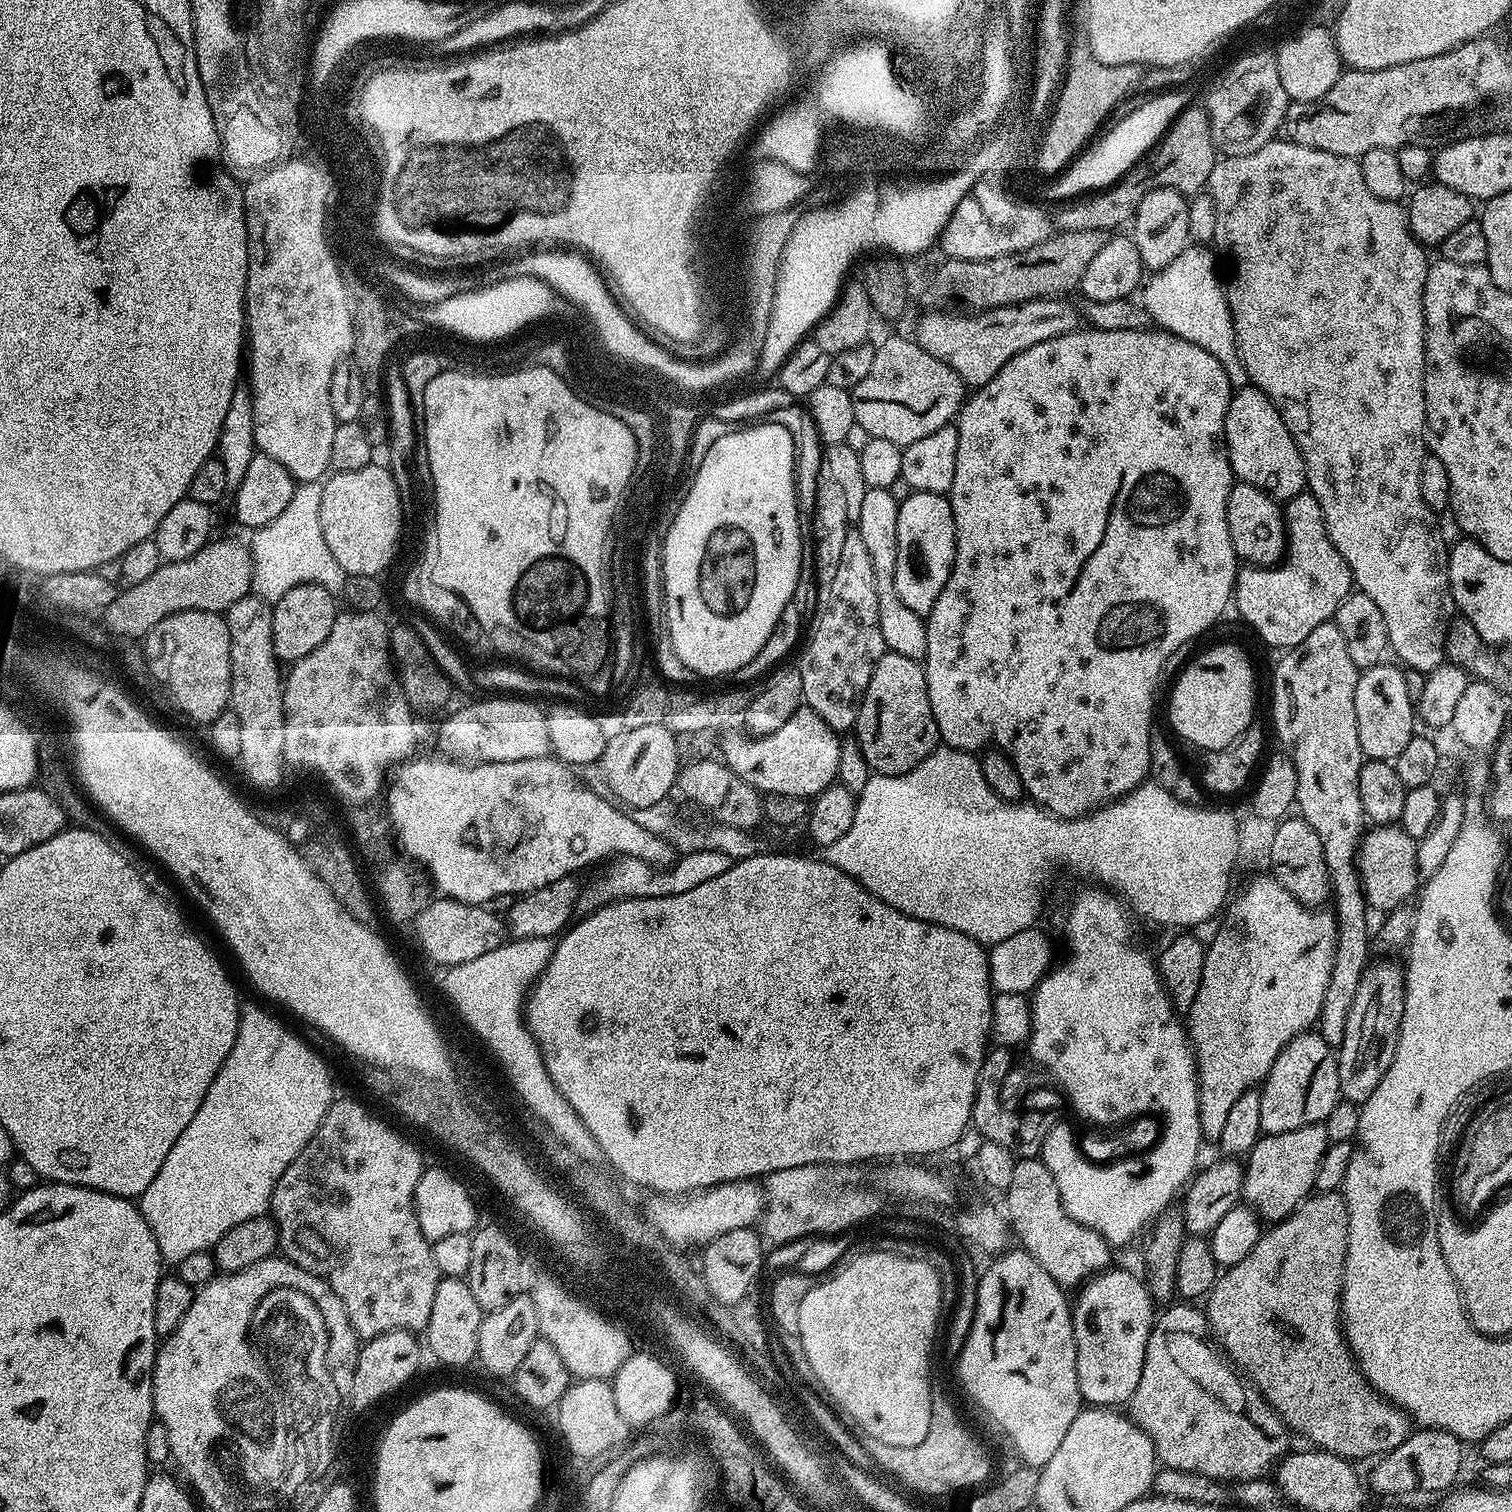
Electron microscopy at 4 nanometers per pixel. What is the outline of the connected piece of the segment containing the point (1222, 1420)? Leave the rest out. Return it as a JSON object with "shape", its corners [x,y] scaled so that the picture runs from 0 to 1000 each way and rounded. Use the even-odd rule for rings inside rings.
{"shape":[[[767,881],[760,882],[755,911],[747,931],[748,939],[761,951],[765,966],[771,971],[817,980],[838,977],[845,968],[841,965],[841,955],[839,955],[825,939],[820,942],[820,937],[810,934],[810,931],[807,931],[804,926],[799,926],[788,913],[783,913],[783,910],[778,907],[778,902],[772,899],[772,892],[770,892],[770,884],[767,884]]]}

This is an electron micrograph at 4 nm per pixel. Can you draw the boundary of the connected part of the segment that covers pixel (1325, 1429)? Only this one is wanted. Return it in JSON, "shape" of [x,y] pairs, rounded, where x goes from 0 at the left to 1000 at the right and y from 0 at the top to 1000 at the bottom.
{"shape":[[[886,788],[868,790],[861,794],[850,807],[843,808],[839,812],[841,812],[839,815],[839,813],[834,814],[829,827],[827,827],[827,829],[824,829],[824,832],[821,832],[821,835],[819,835],[815,839],[809,839],[805,843],[804,850],[802,851],[798,858],[798,862],[799,862],[799,865],[798,864],[798,876],[803,882],[804,880],[804,888],[808,892],[810,891],[812,894],[812,896],[811,895],[812,899],[823,910],[823,909],[825,909],[831,915],[829,916],[830,920],[835,923],[844,937],[849,942],[850,940],[852,941],[858,949],[863,950],[868,954],[866,956],[883,963],[886,963],[892,967],[902,966],[904,963],[912,964],[917,962],[917,960],[921,960],[922,956],[927,956],[927,954],[930,954],[931,948],[935,946],[935,942],[931,934],[924,931],[923,929],[919,928],[915,923],[907,919],[905,912],[899,908],[897,899],[895,898],[894,894],[892,892],[892,888],[889,885],[886,866],[886,851],[889,847],[889,835],[890,835],[890,824],[892,823],[892,801],[888,790]]]}

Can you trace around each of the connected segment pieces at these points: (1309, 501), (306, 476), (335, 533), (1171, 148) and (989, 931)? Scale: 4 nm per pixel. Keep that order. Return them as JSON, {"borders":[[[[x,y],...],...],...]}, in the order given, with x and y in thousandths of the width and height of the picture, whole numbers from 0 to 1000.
{"borders":[[[[864,324],[858,326],[858,328],[854,328],[849,334],[849,337],[849,349],[852,351],[852,362],[849,366],[849,370],[846,373],[840,376],[834,376],[833,374],[823,374],[818,378],[817,380],[817,388],[816,390],[816,402],[820,404],[820,407],[839,426],[841,429],[847,429],[846,430],[851,430],[858,427],[858,425],[861,425],[866,420],[869,414],[874,414],[879,412],[883,408],[885,401],[888,401],[888,398],[896,391],[894,386],[894,380],[893,380],[893,374],[890,374],[890,369],[888,369],[888,366],[885,366],[885,364],[882,364],[882,358],[880,358],[878,351],[876,347],[876,341],[872,335],[872,332],[869,329],[869,327]]],[[[190,106],[167,116],[164,120],[160,124],[164,150],[164,186],[161,205],[163,241],[167,243],[165,259],[168,269],[168,292],[174,301],[181,303],[181,306],[187,306],[194,317],[209,319],[220,310],[218,298],[221,296],[223,281],[221,271],[217,266],[217,249],[219,249],[223,236],[229,233],[232,224],[227,188],[212,156],[212,141],[217,122],[208,111],[192,109]]],[[[247,306],[239,311],[220,312],[214,318],[212,338],[213,356],[216,356],[218,366],[221,366],[224,374],[226,374],[231,381],[249,378],[265,362],[265,323],[263,315],[253,308]]],[[[786,70],[783,72],[782,74],[781,74],[780,77],[778,77],[777,80],[773,83],[772,87],[771,87],[770,90],[768,91],[767,93],[757,103],[756,103],[756,105],[754,105],[752,106],[751,109],[743,117],[741,117],[739,120],[733,122],[733,124],[728,124],[727,126],[724,126],[722,128],[716,129],[712,132],[711,134],[707,134],[706,136],[707,138],[704,138],[702,139],[699,146],[698,144],[697,148],[699,151],[702,153],[708,153],[708,153],[722,153],[722,152],[730,152],[731,153],[735,154],[736,152],[741,152],[743,151],[741,151],[743,149],[743,147],[745,149],[749,145],[749,143],[751,142],[751,140],[753,139],[753,134],[755,132],[755,131],[758,130],[758,128],[761,127],[762,126],[766,126],[767,124],[774,124],[774,124],[778,124],[778,126],[782,128],[782,128],[791,128],[794,126],[798,122],[799,118],[800,118],[800,112],[803,112],[803,110],[804,109],[804,106],[806,105],[806,101],[804,99],[804,95],[802,93],[802,87],[800,86],[800,81],[799,80],[799,75],[798,73],[796,71],[791,71],[792,70]]],[[[620,493],[606,508],[599,512],[596,513],[577,512],[566,526],[565,544],[562,544],[562,549],[560,549],[560,552],[557,552],[554,557],[544,562],[544,566],[548,571],[565,581],[575,591],[591,599],[591,602],[616,611],[622,611],[628,615],[634,615],[651,626],[663,623],[665,620],[673,618],[673,615],[679,615],[687,609],[685,608],[687,607],[688,600],[690,598],[690,587],[696,579],[696,574],[707,574],[710,579],[715,579],[717,583],[727,583],[731,588],[741,593],[752,606],[757,606],[765,611],[778,614],[775,615],[790,614],[788,614],[790,611],[798,610],[804,603],[805,605],[813,595],[812,587],[815,585],[815,573],[820,566],[820,548],[817,546],[817,541],[810,534],[796,534],[797,533],[785,532],[774,526],[768,519],[764,517],[753,519],[749,524],[745,524],[744,526],[736,529],[735,532],[731,532],[729,534],[726,534],[724,537],[720,537],[719,540],[714,540],[712,542],[704,542],[701,540],[697,540],[685,530],[677,531],[660,528],[660,525],[655,522],[648,509],[648,503],[644,498],[636,497],[634,495]]]]}

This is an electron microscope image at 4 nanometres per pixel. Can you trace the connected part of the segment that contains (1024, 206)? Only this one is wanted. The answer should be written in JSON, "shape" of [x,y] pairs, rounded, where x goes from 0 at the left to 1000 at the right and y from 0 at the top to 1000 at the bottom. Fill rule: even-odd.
{"shape":[[[648,118],[643,126],[640,127],[631,139],[622,154],[620,164],[628,172],[654,172],[687,163],[696,155],[697,151],[694,143],[685,135],[676,132],[674,137],[667,132],[661,122]]]}

